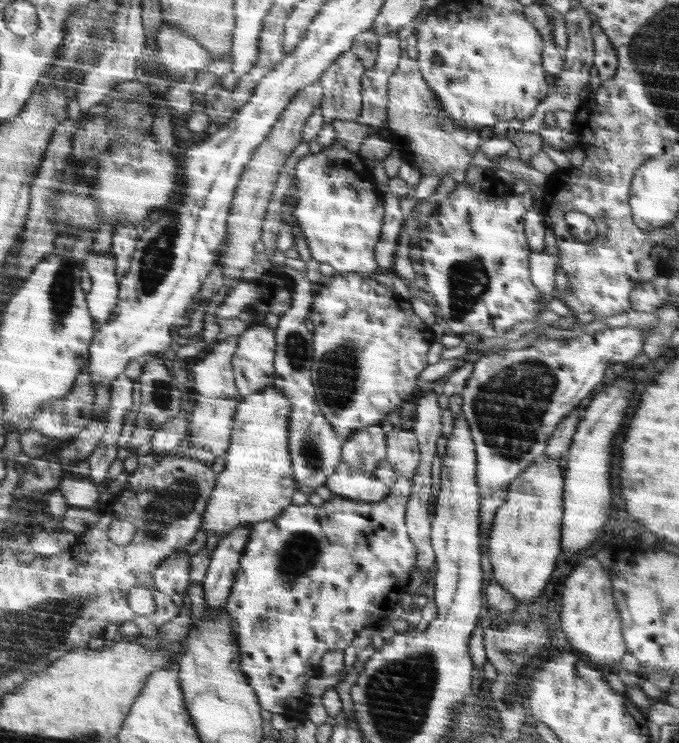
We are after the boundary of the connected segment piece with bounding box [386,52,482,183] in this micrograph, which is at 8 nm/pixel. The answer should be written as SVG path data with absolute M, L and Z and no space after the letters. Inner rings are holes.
M402 52L399 58L397 70L392 73L388 83L388 105L387 120L390 124L389 130L398 135L400 142L397 143L396 149L399 151L400 157L413 165L421 176L430 176L430 174L449 174L458 183L464 181L466 170L471 164L472 157L481 148L481 137L479 129L468 130L460 128L441 108L438 96L434 94L432 88L427 85L423 79L423 73L419 70L419 63L408 57L406 52Z

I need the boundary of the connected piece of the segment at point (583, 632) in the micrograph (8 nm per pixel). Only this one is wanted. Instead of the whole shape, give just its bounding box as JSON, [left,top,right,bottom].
[559,557,629,666]

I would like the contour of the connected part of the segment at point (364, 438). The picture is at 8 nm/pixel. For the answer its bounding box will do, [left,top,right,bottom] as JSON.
[341,424,386,474]

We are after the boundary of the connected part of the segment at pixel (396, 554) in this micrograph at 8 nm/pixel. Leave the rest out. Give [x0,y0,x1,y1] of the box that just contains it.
[225,477,417,719]

